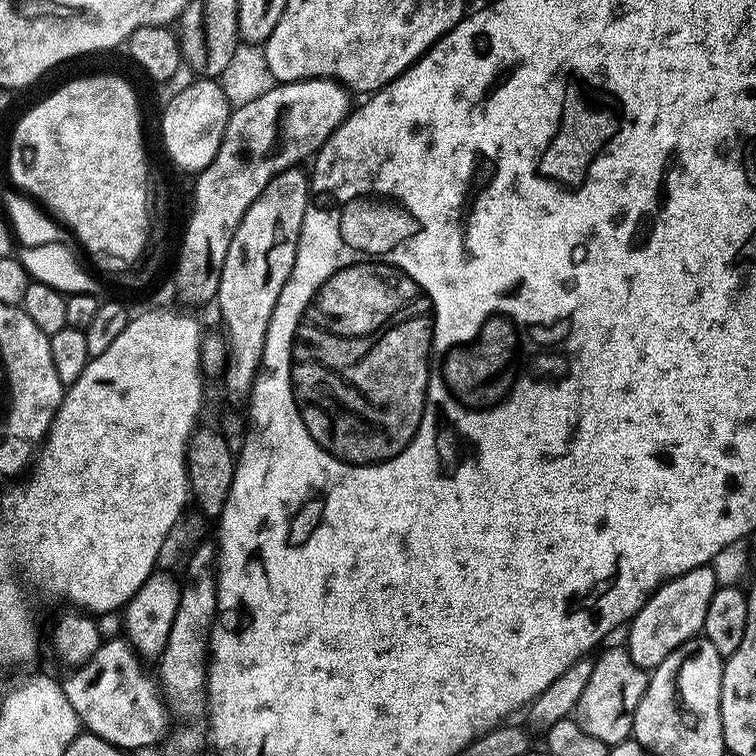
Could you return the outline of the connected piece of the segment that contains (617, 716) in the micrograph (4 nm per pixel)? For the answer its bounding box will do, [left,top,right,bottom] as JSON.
[578,647,649,746]

